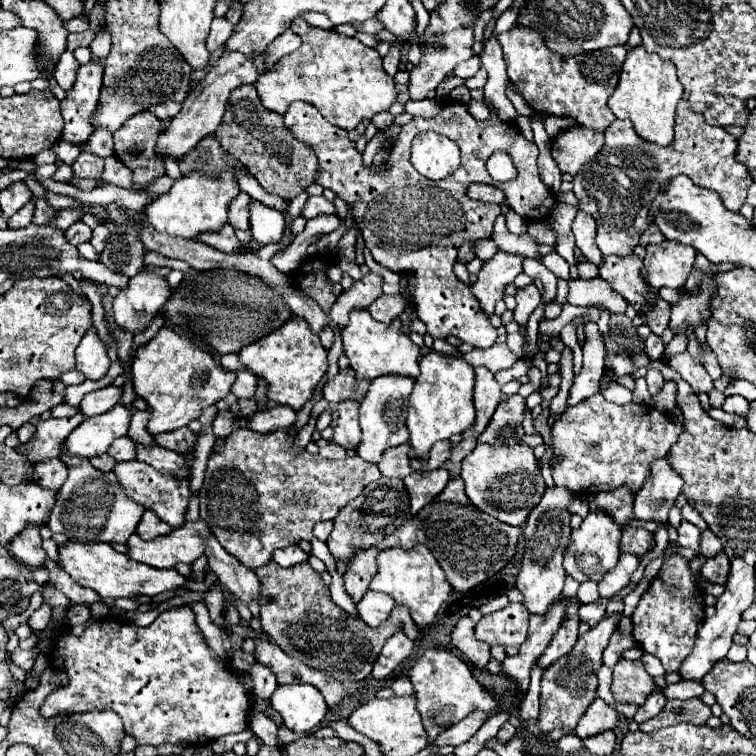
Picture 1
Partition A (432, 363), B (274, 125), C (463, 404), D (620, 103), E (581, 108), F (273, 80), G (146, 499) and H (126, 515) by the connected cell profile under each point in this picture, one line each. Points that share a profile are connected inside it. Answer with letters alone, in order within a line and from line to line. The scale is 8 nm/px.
A C
B
D
E
F
G
H

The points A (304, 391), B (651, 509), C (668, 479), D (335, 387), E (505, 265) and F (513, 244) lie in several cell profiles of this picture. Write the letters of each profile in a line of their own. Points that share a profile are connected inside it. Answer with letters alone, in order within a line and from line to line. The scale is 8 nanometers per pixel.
A
B C
D
E
F

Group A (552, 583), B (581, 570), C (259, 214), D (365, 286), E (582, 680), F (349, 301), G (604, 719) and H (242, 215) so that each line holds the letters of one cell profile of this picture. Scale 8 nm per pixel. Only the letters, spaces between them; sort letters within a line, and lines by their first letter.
A
B
C
D F
E
G
H

